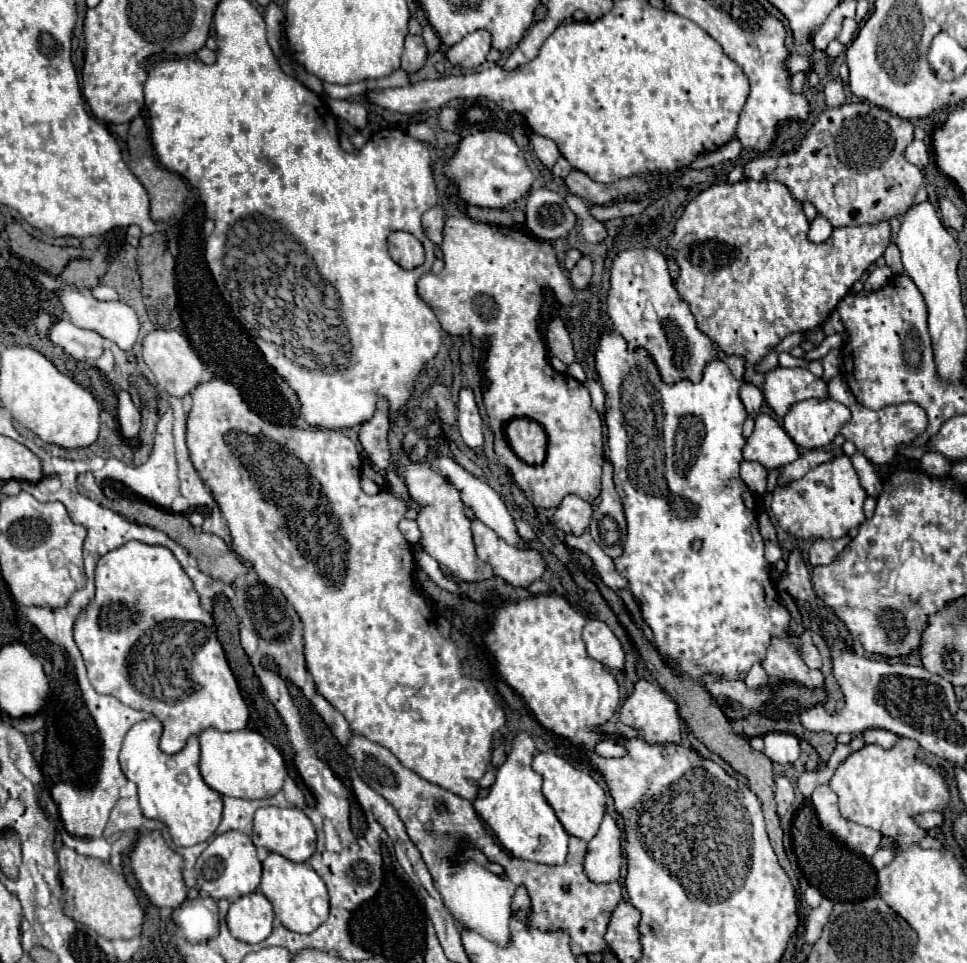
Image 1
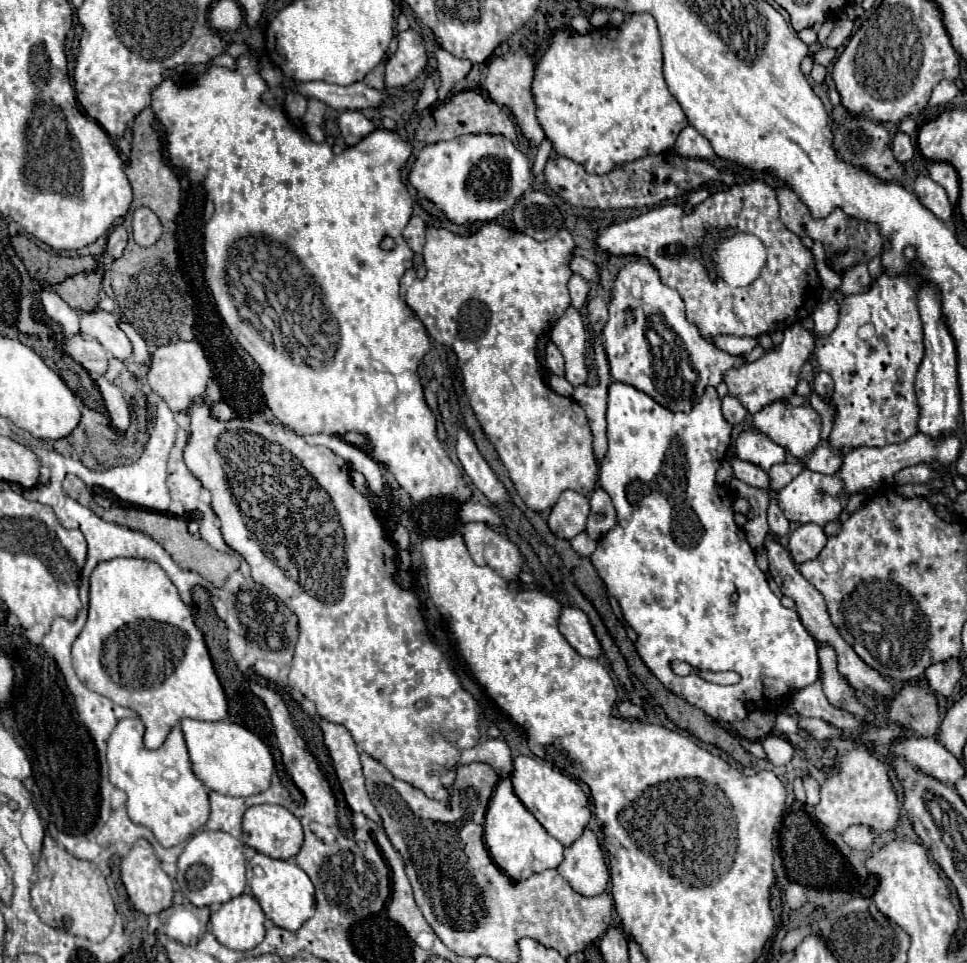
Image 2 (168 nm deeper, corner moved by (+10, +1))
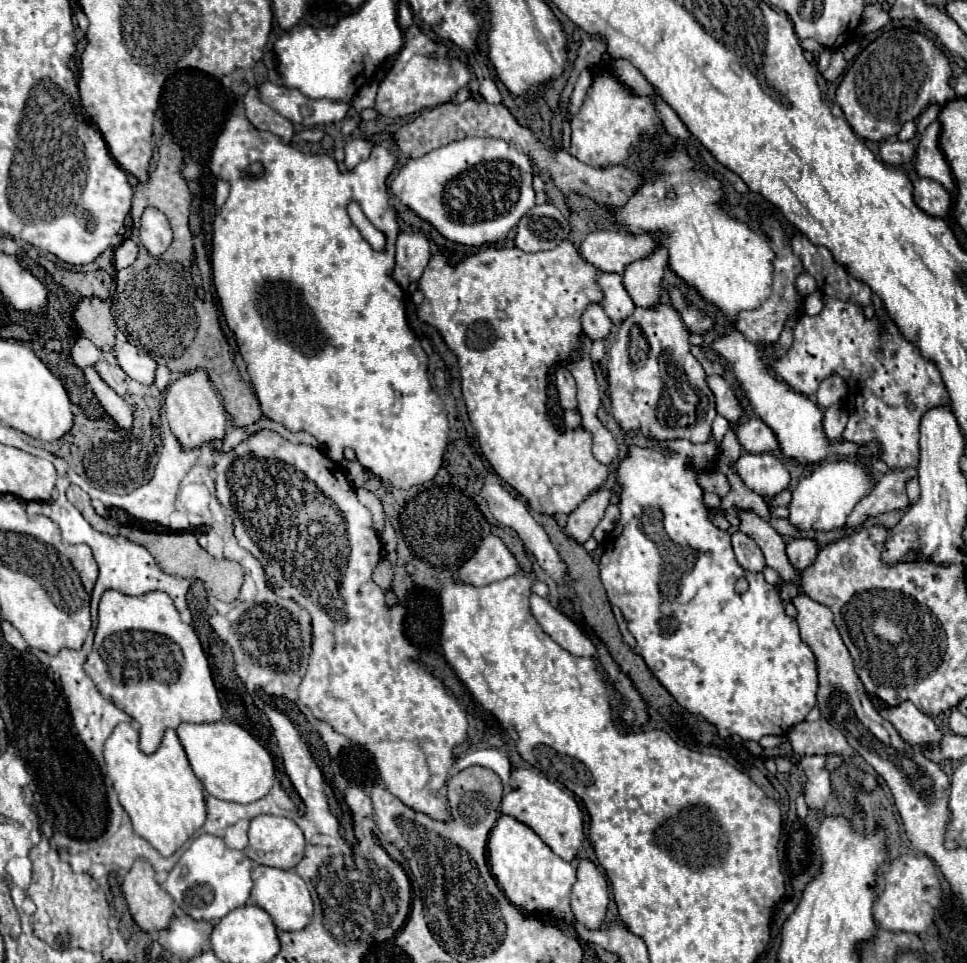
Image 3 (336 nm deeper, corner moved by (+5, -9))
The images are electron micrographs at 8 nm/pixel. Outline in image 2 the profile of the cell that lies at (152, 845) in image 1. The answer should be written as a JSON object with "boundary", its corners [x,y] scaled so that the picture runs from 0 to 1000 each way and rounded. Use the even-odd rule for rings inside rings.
{"boundary":[[[144,870],[135,883],[125,891],[125,914],[131,924],[131,930],[142,947],[154,951],[177,941],[179,935],[179,914],[166,903],[166,895],[160,889],[156,876],[150,870]]]}

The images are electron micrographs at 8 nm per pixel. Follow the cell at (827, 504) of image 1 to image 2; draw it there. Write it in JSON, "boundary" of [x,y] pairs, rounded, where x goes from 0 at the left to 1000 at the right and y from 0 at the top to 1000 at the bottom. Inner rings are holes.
{"boundary":[[[830,488],[824,496],[820,496],[820,501],[816,501],[806,511],[806,525],[812,534],[812,538],[818,542],[826,542],[826,544],[843,542],[843,544],[851,546],[859,540],[868,540],[868,536],[876,523],[876,519],[866,517],[868,513],[870,513],[870,498],[866,498],[863,494],[853,494],[853,492]]]}

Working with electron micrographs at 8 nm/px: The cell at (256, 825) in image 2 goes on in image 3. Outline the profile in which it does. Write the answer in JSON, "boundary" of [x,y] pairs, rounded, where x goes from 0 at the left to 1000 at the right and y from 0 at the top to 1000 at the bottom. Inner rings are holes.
{"boundary":[[[265,847],[259,854],[256,870],[259,883],[252,887],[265,897],[300,903],[314,889],[314,866],[306,854],[294,847]]]}

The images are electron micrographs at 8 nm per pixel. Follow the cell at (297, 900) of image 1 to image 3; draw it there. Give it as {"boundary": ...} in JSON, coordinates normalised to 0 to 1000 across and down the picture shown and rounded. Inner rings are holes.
{"boundary":[[[263,899],[261,916],[263,916],[263,920],[261,920],[259,937],[273,943],[290,966],[310,968],[321,960],[321,953],[325,949],[325,939],[323,939],[323,933],[321,933],[321,926],[319,926],[314,914],[306,906],[279,901],[279,899]]]}

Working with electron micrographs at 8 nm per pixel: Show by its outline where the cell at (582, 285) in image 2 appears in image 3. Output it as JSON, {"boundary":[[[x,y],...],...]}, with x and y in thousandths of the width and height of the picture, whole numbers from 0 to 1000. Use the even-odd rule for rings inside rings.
{"boundary":[[[608,316],[608,320],[602,326],[604,347],[608,347],[612,353],[618,353],[618,351],[625,353],[631,347],[631,341],[633,341],[633,334],[627,328],[627,324],[623,322],[623,318],[620,316]]]}

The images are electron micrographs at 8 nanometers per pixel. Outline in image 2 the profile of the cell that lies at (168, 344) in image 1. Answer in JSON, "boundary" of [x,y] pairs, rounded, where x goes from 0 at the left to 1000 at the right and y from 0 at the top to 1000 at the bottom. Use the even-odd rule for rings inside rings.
{"boundary":[[[206,355],[173,357],[160,363],[152,393],[158,407],[162,407],[179,428],[193,428],[200,417],[212,413],[214,397],[218,393],[218,378]]]}

